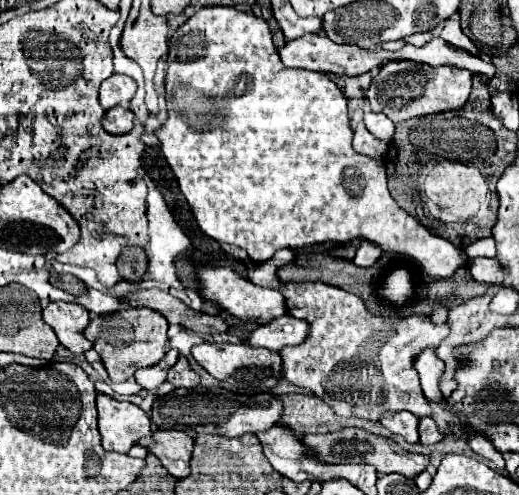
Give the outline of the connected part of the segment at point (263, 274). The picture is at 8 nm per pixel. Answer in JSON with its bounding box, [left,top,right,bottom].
[248,249,448,421]

